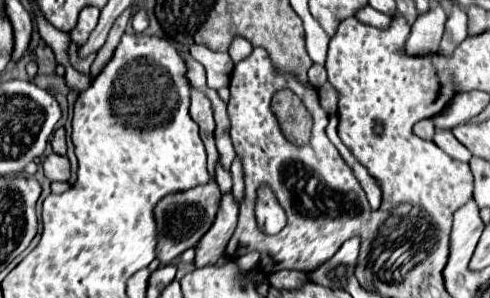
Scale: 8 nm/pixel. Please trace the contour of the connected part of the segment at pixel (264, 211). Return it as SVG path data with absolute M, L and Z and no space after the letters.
M269 188L259 190L255 216L259 228L269 235L278 234L285 227L285 222L287 222L283 208L277 204L277 200L271 194Z

